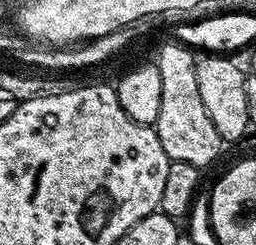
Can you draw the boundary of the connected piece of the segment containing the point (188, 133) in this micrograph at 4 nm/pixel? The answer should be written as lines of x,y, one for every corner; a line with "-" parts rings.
170,40
153,58
157,72
161,72
161,112
153,124
161,140
161,148
172,162
184,162
200,168
206,168
225,146
223,137
213,128
209,112
205,112
205,103
201,100
201,91
197,89
197,54
192,47
178,41

